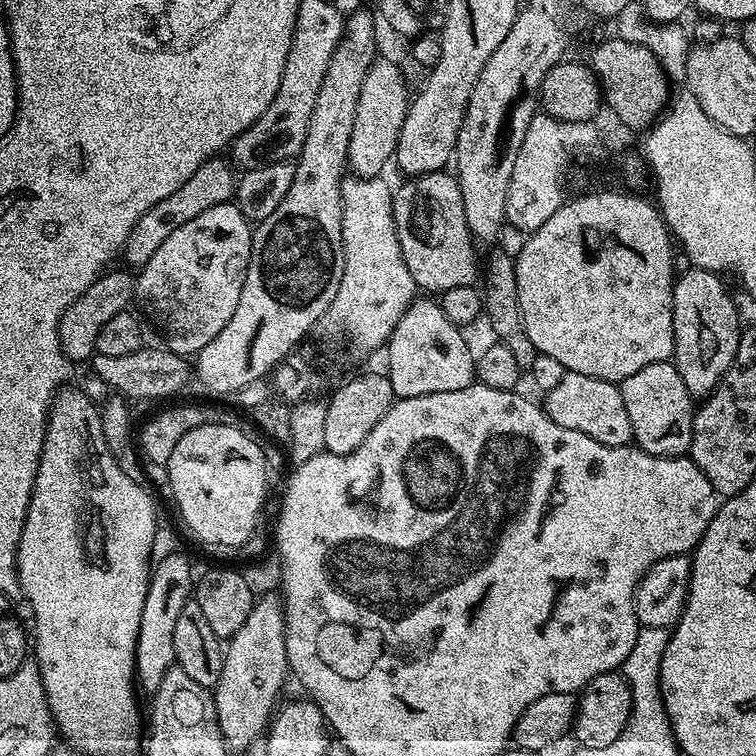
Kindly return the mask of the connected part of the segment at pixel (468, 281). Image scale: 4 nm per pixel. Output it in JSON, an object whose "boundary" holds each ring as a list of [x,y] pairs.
{"boundary":[[[441,170],[403,182],[392,194],[394,226],[402,246],[402,258],[406,258],[406,270],[410,270],[417,289],[439,294],[454,290],[454,286],[475,285],[477,245],[466,222],[466,210],[462,210],[462,190],[455,175]]]}

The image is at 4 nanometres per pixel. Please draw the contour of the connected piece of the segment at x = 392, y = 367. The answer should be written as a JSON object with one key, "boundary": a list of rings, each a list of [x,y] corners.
{"boundary":[[[413,299],[398,326],[394,326],[386,345],[386,375],[393,397],[401,400],[418,398],[422,394],[442,394],[446,390],[462,390],[476,380],[474,352],[468,349],[460,333],[463,332],[461,325],[450,322],[435,299],[420,299]]]}

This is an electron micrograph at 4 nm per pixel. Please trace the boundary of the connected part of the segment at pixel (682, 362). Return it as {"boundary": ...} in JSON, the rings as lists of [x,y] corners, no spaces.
{"boundary":[[[691,266],[685,267],[685,272],[675,277],[672,286],[672,313],[674,314],[674,350],[672,351],[672,360],[675,363],[678,374],[682,374],[682,382],[686,382],[686,390],[694,398],[703,398],[709,396],[709,394],[718,386],[718,382],[726,374],[726,370],[734,362],[736,357],[736,351],[738,350],[738,342],[740,341],[740,334],[742,331],[742,323],[740,324],[740,312],[736,309],[736,304],[732,301],[732,296],[728,293],[726,285],[720,281],[721,277],[715,272],[710,270],[702,270],[701,268],[694,268]]]}

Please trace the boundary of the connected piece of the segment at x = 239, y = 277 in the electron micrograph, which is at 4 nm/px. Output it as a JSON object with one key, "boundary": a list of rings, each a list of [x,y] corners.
{"boundary":[[[235,203],[219,204],[206,210],[206,214],[198,214],[198,218],[190,218],[186,226],[178,226],[178,230],[174,230],[174,234],[170,234],[170,238],[166,238],[158,250],[154,250],[154,258],[150,258],[139,269],[140,274],[138,272],[135,277],[135,295],[146,307],[156,311],[156,320],[164,327],[163,343],[168,351],[185,358],[195,357],[197,352],[214,342],[222,326],[230,322],[246,282],[253,231],[253,225]]]}

